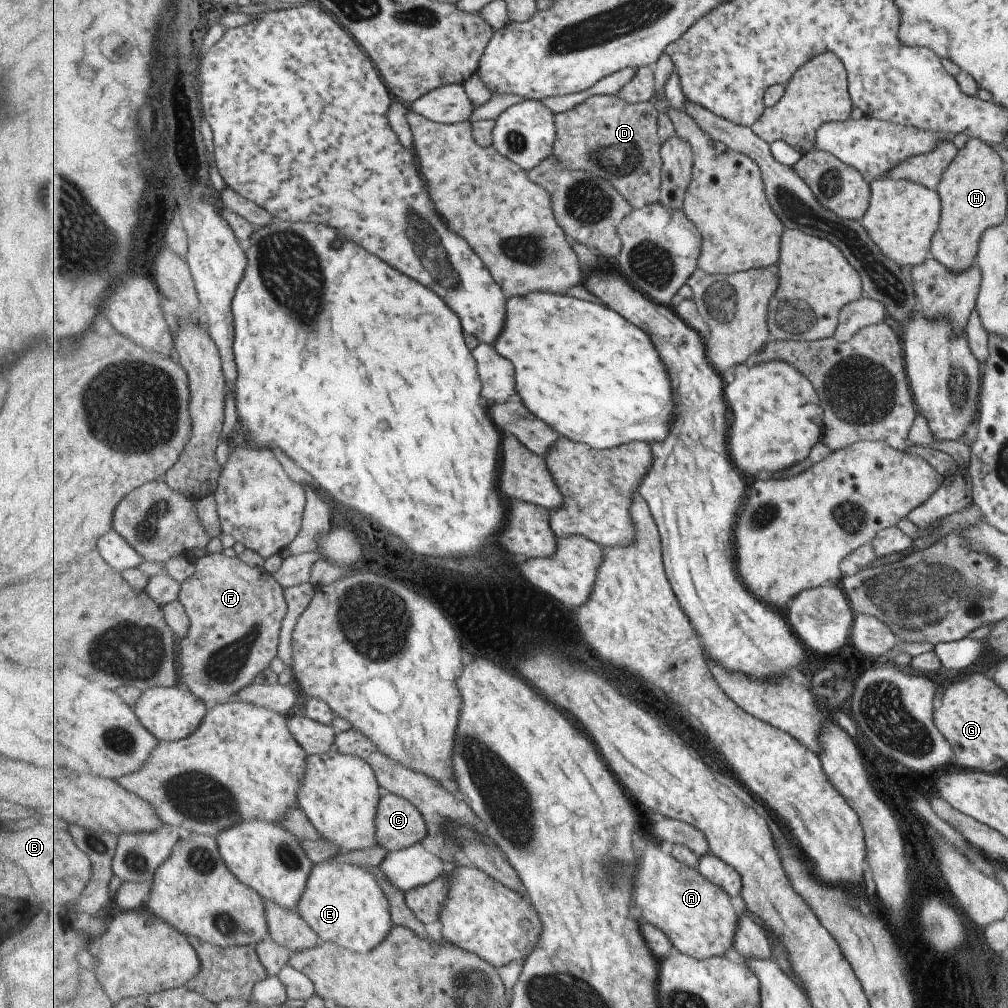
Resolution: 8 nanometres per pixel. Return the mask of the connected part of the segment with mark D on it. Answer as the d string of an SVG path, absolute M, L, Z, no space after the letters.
M667 52L656 62L656 96L651 101L630 103L619 95L593 95L576 107L556 114L557 138L552 156L568 169L593 173L607 179L625 196L635 209L643 208L660 201L662 189L662 141L659 134L658 116L663 103L662 94L665 82L676 70L673 58Z

